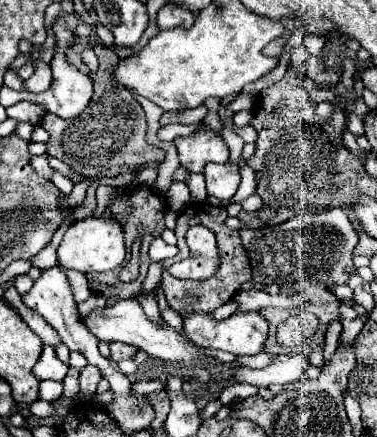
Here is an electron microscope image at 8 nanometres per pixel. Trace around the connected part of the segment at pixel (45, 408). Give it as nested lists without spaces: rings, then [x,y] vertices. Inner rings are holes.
[[[40,399],[30,405],[29,410],[32,415],[40,418],[49,417],[54,414],[53,404]]]

